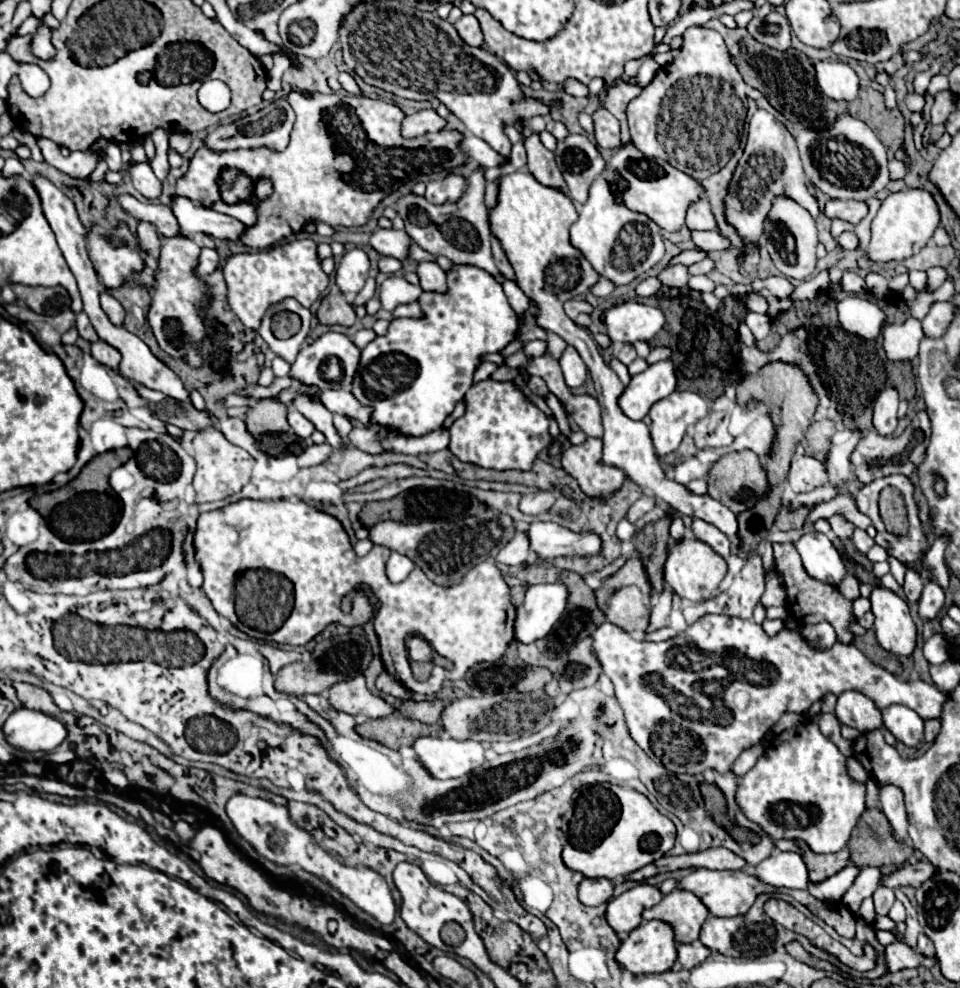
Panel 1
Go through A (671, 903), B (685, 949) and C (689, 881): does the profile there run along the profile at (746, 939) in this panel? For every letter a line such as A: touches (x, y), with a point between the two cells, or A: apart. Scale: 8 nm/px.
A: touches (701, 926)
B: touches (704, 944)
C: touches (738, 914)

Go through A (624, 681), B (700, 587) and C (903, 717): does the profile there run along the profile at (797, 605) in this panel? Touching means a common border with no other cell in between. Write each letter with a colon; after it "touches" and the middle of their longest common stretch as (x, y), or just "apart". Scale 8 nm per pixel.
A: touches (844, 642)
B: apart
C: apart

